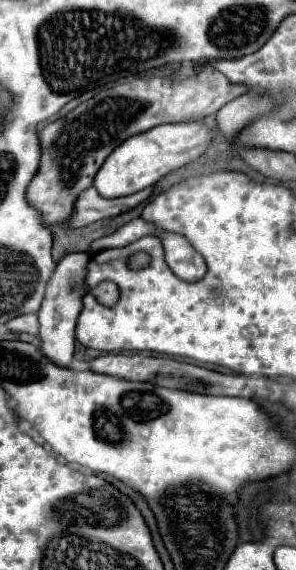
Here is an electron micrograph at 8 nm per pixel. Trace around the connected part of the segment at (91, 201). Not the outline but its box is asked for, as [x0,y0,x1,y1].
[68,187,154,227]

